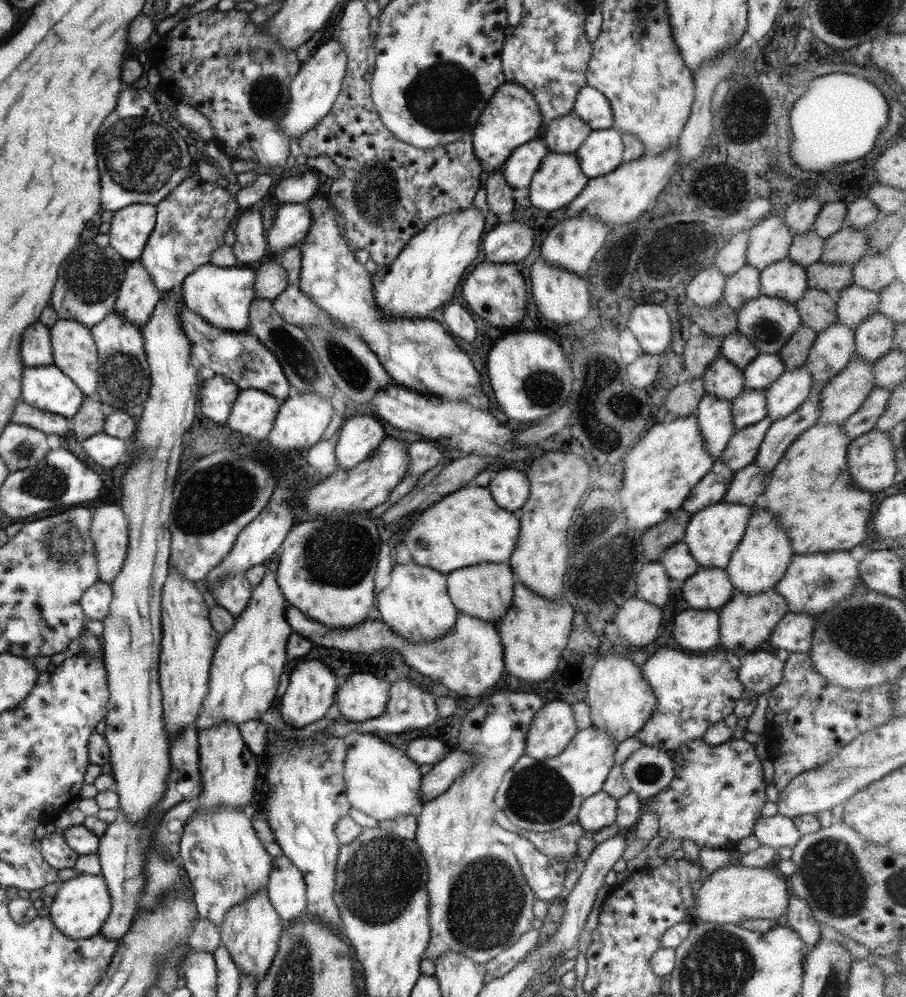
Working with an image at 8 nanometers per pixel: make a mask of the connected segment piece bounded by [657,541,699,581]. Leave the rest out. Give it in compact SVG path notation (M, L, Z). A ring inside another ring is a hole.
M681 541L669 547L657 561L671 580L684 581L699 569L697 562L689 554L687 546Z

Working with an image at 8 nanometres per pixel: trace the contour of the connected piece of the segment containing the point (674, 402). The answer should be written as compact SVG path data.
M688 378L677 384L664 399L667 413L675 414L676 418L684 418L694 414L698 403L705 395L702 378Z

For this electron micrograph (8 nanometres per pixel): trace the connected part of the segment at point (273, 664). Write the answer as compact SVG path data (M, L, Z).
M266 569L263 579L252 587L247 607L234 618L231 629L217 640L208 674L208 692L194 722L197 730L221 721L238 725L259 719L267 712L276 698L277 682L285 664L285 642L292 633L285 619L286 605L277 587L275 571Z

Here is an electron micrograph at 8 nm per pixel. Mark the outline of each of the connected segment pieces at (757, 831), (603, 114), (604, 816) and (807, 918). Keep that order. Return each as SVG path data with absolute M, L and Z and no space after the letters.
M779 813L767 816L767 818L761 816L757 818L751 834L760 845L771 846L775 850L783 846L793 848L800 837L792 819L781 816Z
M585 85L579 89L572 110L593 131L613 125L613 113L611 113L609 101L601 92L590 86Z
M601 790L583 799L576 822L583 831L593 833L613 824L616 814L616 800Z
M789 894L785 915L789 929L798 935L798 938L806 945L808 952L811 951L820 940L821 925L813 919L807 904L802 899Z

